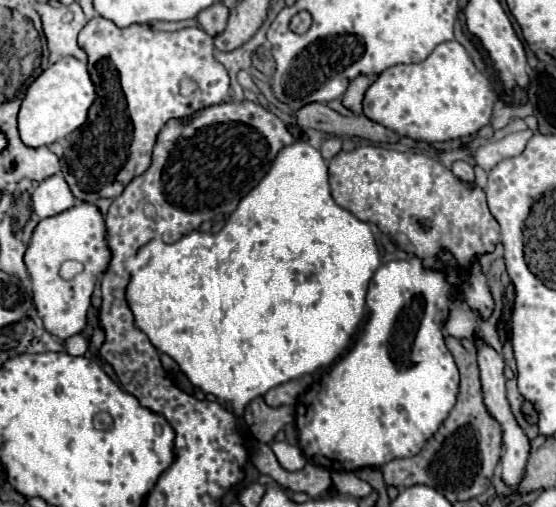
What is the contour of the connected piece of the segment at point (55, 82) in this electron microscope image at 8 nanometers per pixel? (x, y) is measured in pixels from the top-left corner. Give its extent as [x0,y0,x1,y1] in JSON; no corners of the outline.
[19,56,95,148]

